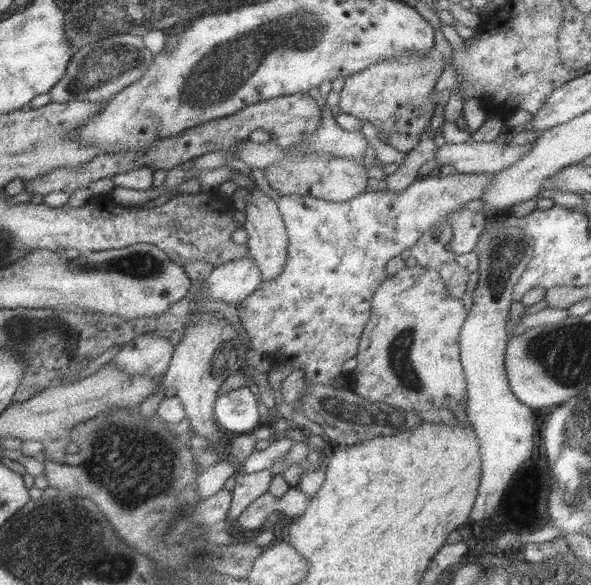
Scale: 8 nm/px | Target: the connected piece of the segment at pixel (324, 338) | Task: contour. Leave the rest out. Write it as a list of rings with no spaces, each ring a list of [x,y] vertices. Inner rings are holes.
[[[433,173],[413,179],[413,182],[411,182],[405,190],[401,190],[401,192],[394,193],[393,191],[379,191],[376,189],[370,192],[363,192],[354,196],[352,199],[347,199],[345,202],[340,203],[296,194],[281,195],[277,201],[277,205],[288,238],[285,264],[281,272],[274,279],[260,283],[247,298],[244,298],[236,305],[239,322],[241,322],[242,327],[245,329],[245,334],[249,339],[247,348],[264,354],[265,357],[268,357],[268,360],[273,357],[272,354],[278,352],[278,354],[281,354],[284,358],[279,365],[291,366],[292,370],[303,370],[304,384],[308,384],[308,386],[313,386],[314,384],[331,386],[333,380],[342,374],[341,368],[343,368],[343,363],[348,358],[353,358],[358,351],[360,334],[370,317],[371,302],[369,302],[369,300],[371,300],[379,284],[389,276],[389,274],[385,272],[387,260],[399,255],[405,249],[410,249],[421,234],[424,234],[431,228],[431,226],[437,222],[438,218],[443,217],[443,214],[454,212],[454,210],[458,210],[458,208],[461,208],[466,202],[480,198],[485,187],[490,183],[490,175],[491,174],[488,173],[454,173],[445,177],[438,177],[437,173]]]

